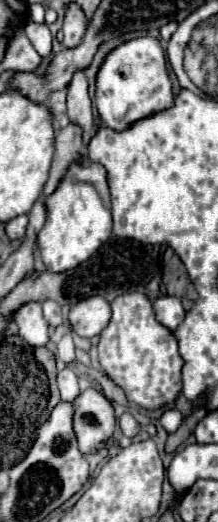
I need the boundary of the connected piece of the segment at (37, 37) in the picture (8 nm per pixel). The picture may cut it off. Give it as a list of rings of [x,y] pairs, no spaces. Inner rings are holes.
[[[29,21],[29,23],[25,25],[25,33],[27,33],[29,41],[33,43],[35,51],[37,51],[41,57],[49,57],[49,55],[51,55],[51,41],[53,41],[53,37],[51,37],[51,33],[49,33],[49,29],[47,29],[45,23],[39,25],[39,23],[31,23],[31,21]]]

